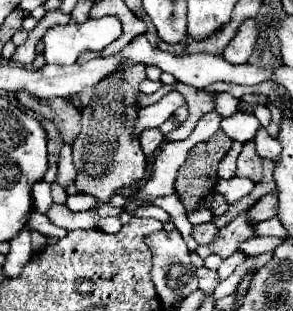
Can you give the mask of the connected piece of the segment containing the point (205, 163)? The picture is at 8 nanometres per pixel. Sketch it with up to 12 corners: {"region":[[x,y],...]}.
{"region":[[217,130],[205,152],[189,152],[175,190],[187,210],[217,182],[233,140]]}

